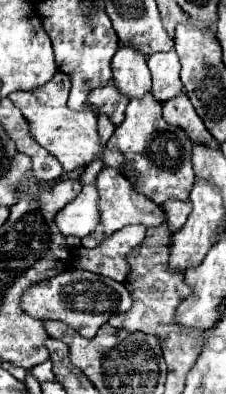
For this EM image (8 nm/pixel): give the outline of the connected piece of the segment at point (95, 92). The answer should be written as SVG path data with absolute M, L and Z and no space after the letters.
M111 80L105 86L91 90L89 104L93 104L93 112L103 112L111 118L113 124L117 124L125 118L123 114L125 114L125 106L129 104L129 98L125 94L121 94Z

